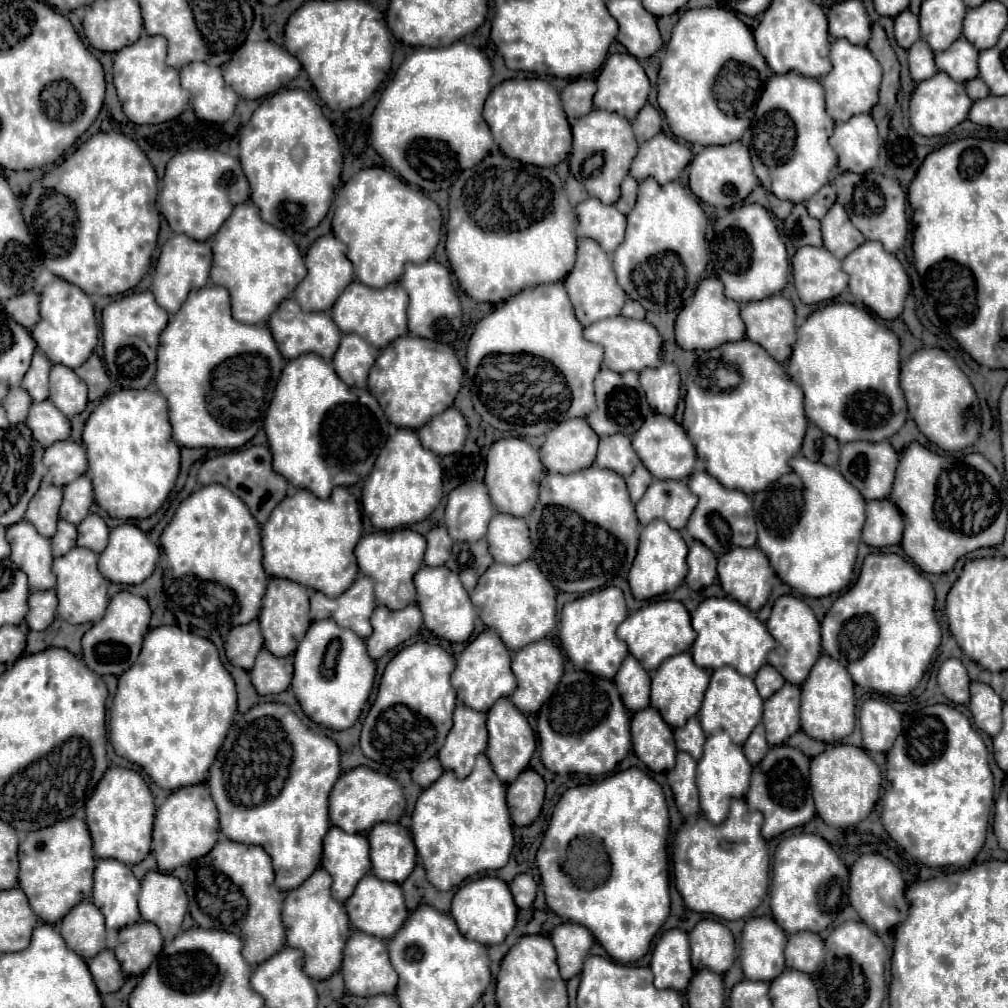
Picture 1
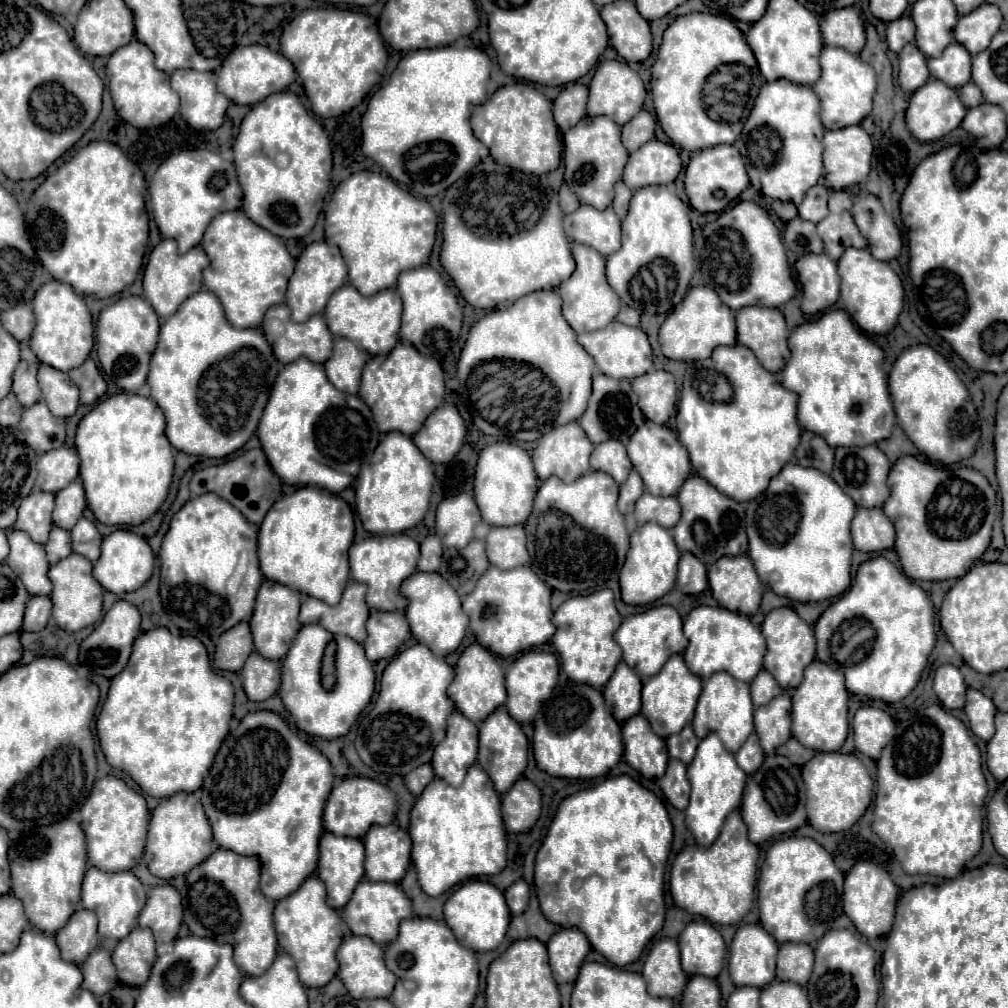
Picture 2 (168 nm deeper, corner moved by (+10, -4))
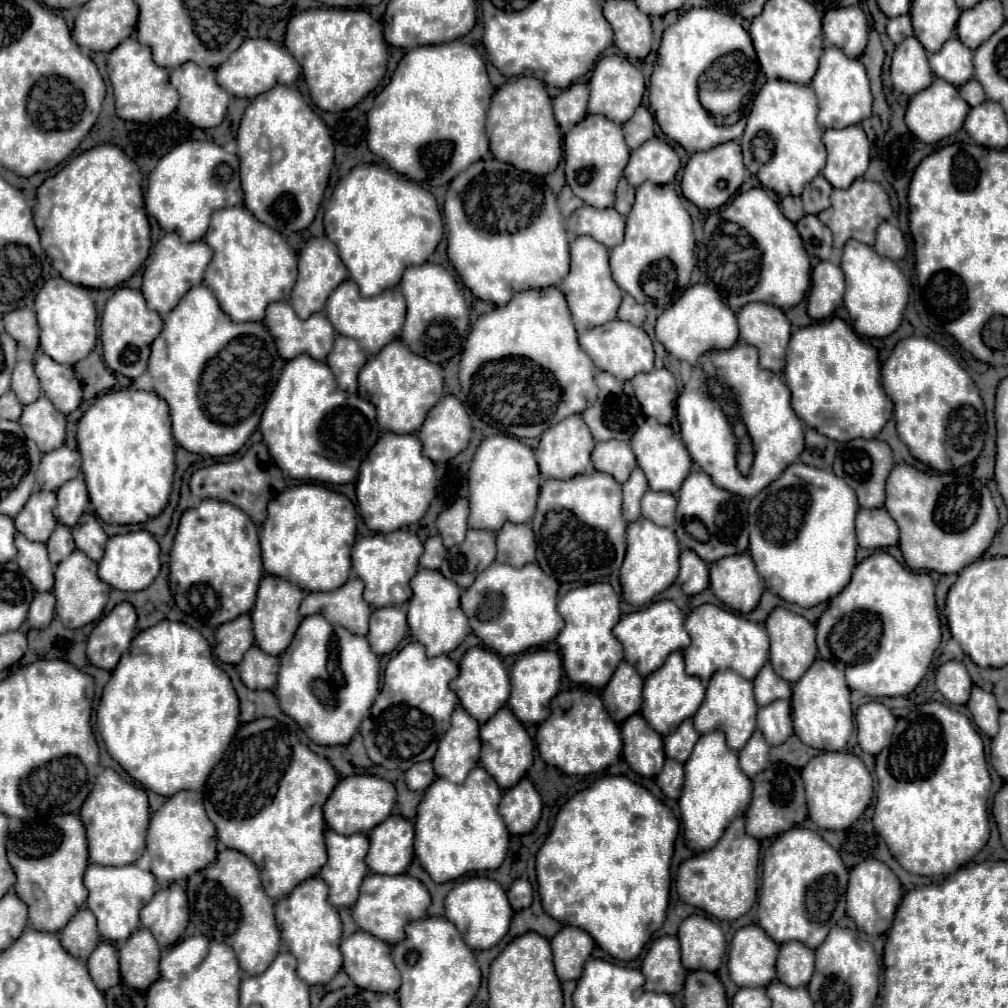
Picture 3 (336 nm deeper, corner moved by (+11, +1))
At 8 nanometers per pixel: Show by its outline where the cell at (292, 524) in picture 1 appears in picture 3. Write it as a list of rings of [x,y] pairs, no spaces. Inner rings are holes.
[[[301,484],[269,502],[269,516],[261,528],[263,568],[303,590],[329,592],[351,576],[351,546],[357,532],[353,502],[321,484]]]

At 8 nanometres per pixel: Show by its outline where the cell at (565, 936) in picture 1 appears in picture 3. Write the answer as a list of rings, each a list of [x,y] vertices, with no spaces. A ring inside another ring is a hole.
[[[565,926],[553,940],[553,962],[555,972],[561,982],[565,980],[579,980],[583,972],[583,964],[591,956],[595,942],[593,938],[575,926]]]

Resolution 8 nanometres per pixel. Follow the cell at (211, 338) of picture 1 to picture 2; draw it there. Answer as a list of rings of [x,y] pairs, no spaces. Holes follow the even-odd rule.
[[[198,291],[160,327],[158,345],[150,361],[148,385],[152,389],[152,399],[166,415],[166,437],[170,445],[188,455],[222,459],[240,449],[256,431],[276,375],[278,361],[272,355],[262,329],[232,327],[224,317],[218,297],[212,291]]]

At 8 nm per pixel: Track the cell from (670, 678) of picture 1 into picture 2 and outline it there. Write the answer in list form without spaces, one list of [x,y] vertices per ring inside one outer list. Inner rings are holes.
[[[672,655],[668,659],[668,663],[660,669],[660,673],[656,673],[654,677],[650,677],[644,683],[644,689],[642,689],[642,711],[640,713],[644,717],[648,717],[648,723],[652,725],[654,733],[658,737],[666,739],[672,733],[680,733],[680,729],[692,721],[700,689],[702,689],[702,679],[688,671],[688,667],[684,665],[682,655]]]

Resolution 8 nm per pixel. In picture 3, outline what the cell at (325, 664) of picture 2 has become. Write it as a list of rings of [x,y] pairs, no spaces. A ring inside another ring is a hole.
[[[321,614],[303,618],[291,646],[281,654],[281,668],[279,668],[275,696],[279,698],[279,706],[285,714],[293,718],[305,730],[305,734],[319,746],[349,744],[351,738],[359,732],[361,720],[371,714],[371,706],[377,692],[379,692],[379,658],[377,654],[371,652],[367,638],[347,632],[343,626],[331,626]],[[315,680],[323,680],[325,684],[329,684],[329,690],[333,690],[335,696],[335,704],[325,706],[317,698]]]

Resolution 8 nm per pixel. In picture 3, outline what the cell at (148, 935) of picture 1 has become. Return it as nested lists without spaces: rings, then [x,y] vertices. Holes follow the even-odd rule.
[[[139,928],[131,940],[119,946],[119,964],[123,984],[145,992],[153,982],[161,978],[159,974],[159,944],[147,932],[147,928]]]

